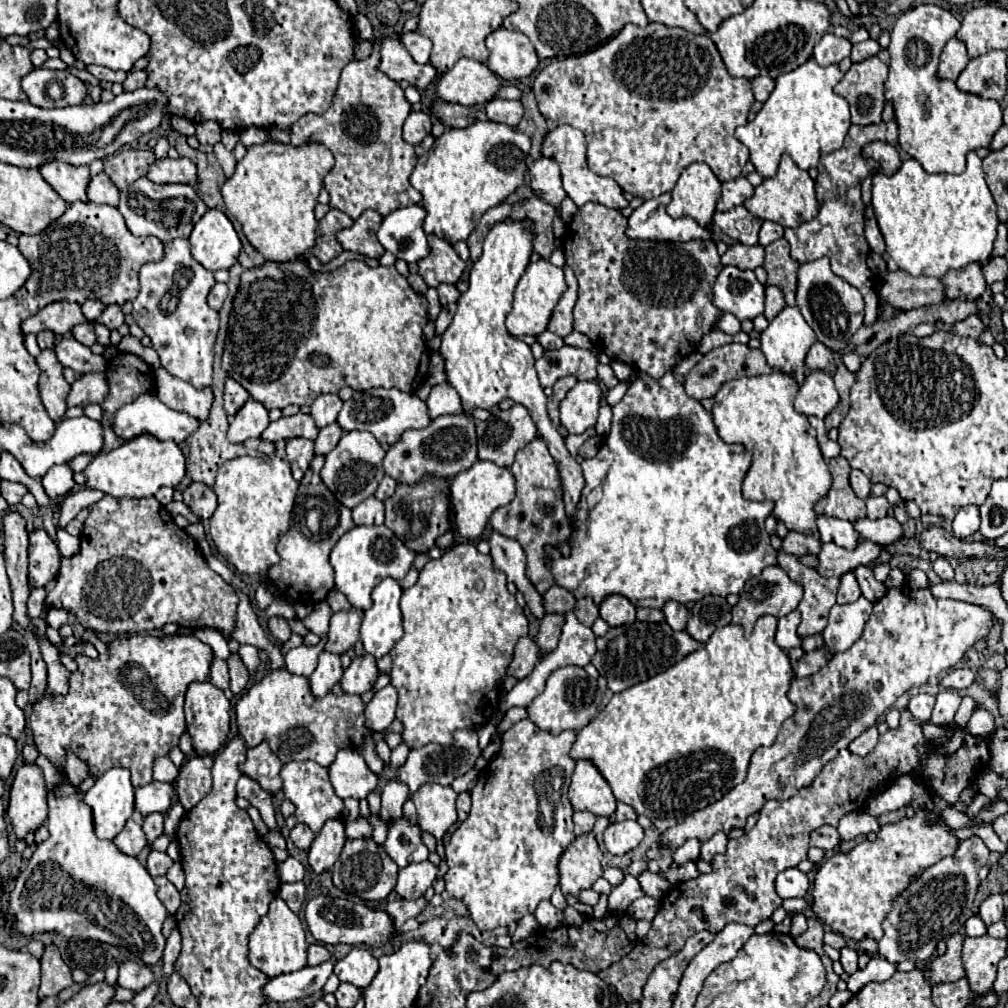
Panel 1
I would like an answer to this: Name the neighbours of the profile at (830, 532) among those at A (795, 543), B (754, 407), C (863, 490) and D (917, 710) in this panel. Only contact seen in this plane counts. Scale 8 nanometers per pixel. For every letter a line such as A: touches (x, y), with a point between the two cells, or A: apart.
A: touches (820, 537)
B: touches (816, 523)
C: apart
D: apart

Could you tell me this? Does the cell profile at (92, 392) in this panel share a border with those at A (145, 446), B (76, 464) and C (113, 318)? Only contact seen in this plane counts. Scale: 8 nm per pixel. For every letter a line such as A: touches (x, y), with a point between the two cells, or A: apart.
A: apart
B: apart
C: apart

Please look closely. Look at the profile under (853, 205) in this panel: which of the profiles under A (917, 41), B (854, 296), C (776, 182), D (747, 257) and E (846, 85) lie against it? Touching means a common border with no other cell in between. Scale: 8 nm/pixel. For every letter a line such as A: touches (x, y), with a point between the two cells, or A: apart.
A: touches (897, 130)
B: touches (844, 279)
C: touches (818, 201)
D: apart
E: touches (867, 124)

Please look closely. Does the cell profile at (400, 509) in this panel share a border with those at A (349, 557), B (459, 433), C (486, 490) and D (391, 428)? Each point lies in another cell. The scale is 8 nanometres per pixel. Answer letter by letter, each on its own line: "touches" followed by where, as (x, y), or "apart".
A: touches (400, 540)
B: touches (423, 479)
C: touches (450, 504)
D: apart

